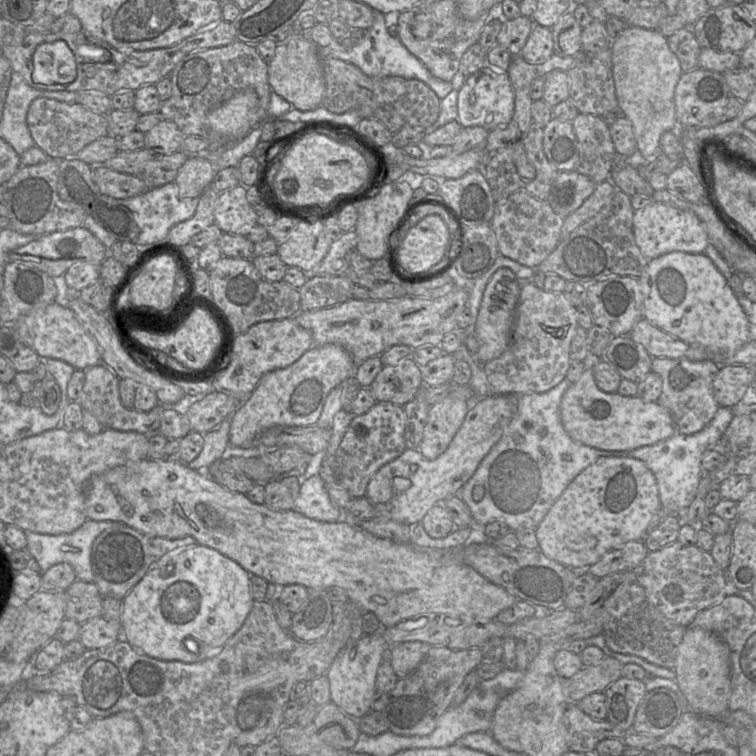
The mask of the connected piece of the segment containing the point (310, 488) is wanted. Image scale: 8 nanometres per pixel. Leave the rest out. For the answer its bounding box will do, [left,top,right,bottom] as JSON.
[293,474,344,522]

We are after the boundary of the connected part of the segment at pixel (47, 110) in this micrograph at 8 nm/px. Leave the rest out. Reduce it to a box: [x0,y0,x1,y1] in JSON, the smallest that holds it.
[27,98,109,159]

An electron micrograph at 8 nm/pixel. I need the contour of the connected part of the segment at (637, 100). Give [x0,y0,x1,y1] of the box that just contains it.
[611,26,683,161]

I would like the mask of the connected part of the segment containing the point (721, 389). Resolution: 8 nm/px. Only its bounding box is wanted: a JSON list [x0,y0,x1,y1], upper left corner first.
[712,364,750,407]

